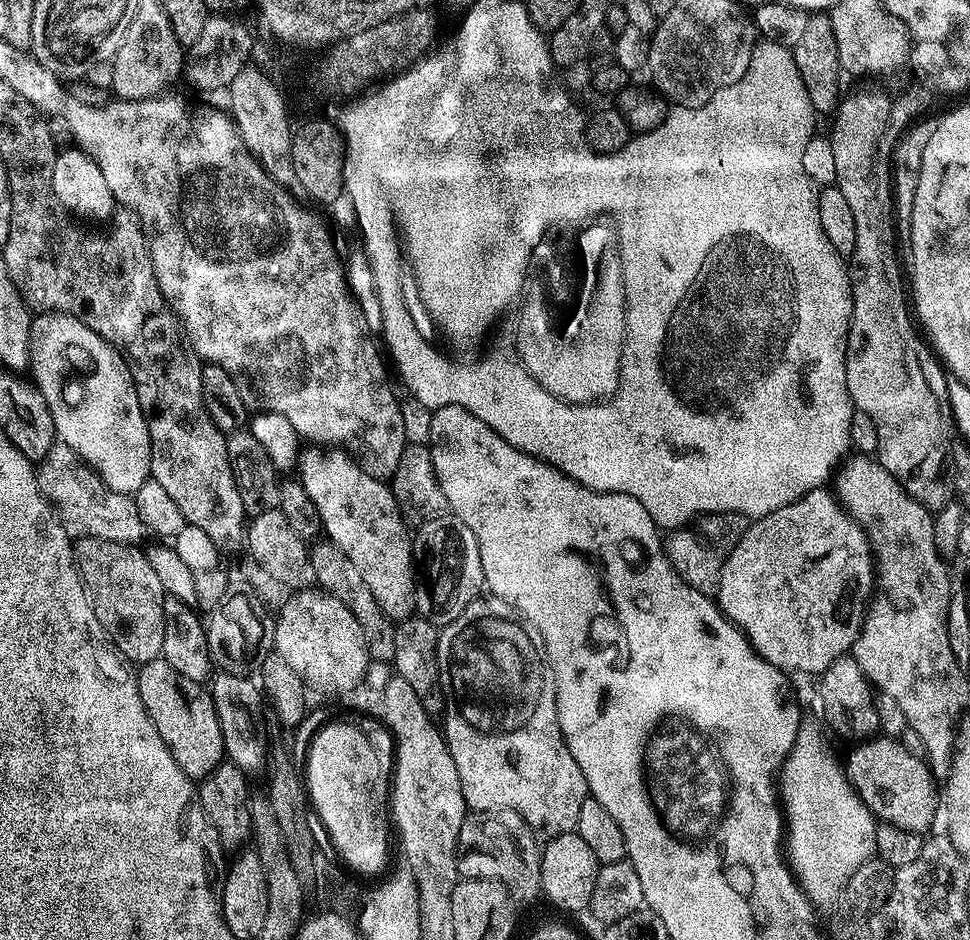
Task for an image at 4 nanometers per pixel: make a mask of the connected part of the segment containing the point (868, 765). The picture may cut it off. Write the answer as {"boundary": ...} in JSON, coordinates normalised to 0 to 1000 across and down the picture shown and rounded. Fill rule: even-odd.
{"boundary":[[[900,785],[889,789],[882,800],[882,809],[877,813],[878,827],[885,836],[891,856],[898,862],[904,873],[930,879],[930,883],[956,886],[961,876],[967,868],[967,830],[961,824],[961,818],[957,815],[956,807],[938,802],[934,794],[924,785]]]}

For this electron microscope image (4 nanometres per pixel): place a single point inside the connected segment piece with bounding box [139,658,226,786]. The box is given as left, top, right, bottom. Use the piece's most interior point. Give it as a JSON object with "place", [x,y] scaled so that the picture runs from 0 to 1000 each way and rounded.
{"place":[195,772]}

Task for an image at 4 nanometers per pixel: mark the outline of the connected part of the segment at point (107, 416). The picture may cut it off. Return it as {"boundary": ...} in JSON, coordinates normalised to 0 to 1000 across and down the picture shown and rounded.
{"boundary":[[[33,334],[22,353],[21,376],[23,377],[23,398],[27,398],[31,411],[35,411],[43,429],[48,433],[61,471],[72,474],[72,483],[85,491],[118,526],[143,530],[156,504],[155,474],[151,470],[151,457],[146,453],[142,419],[126,381],[93,347],[67,336],[39,336]]]}

